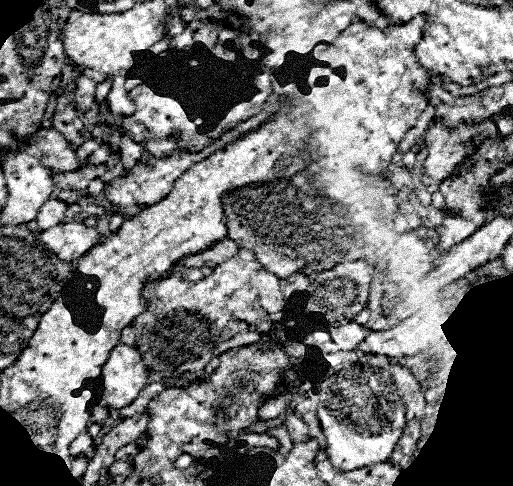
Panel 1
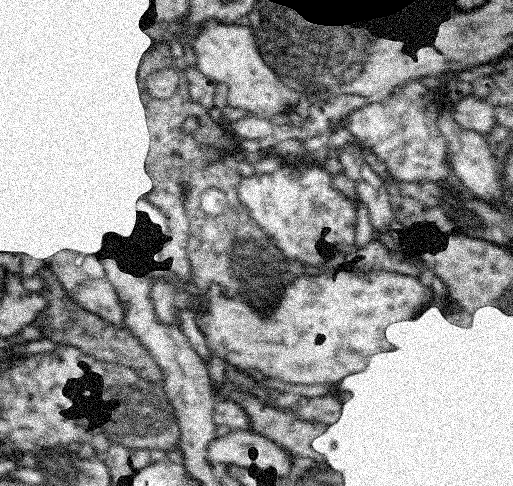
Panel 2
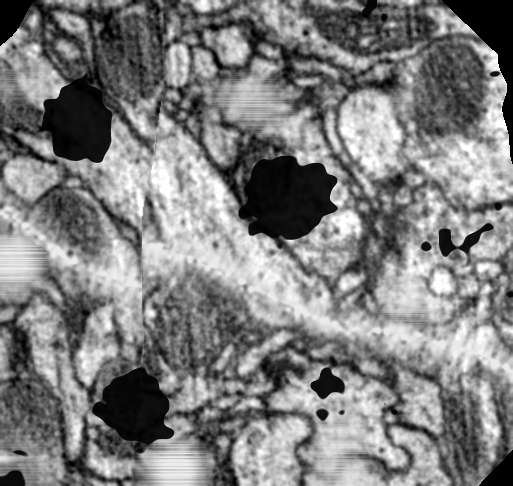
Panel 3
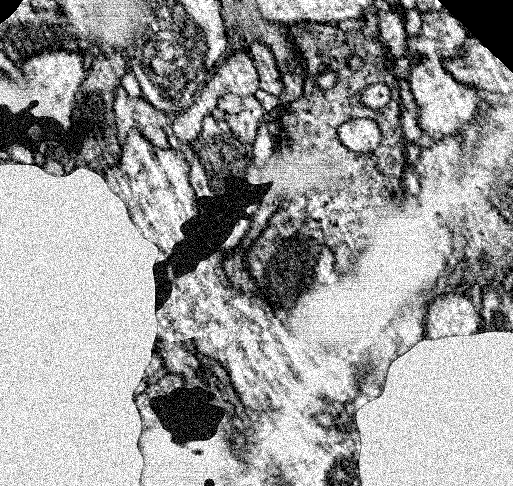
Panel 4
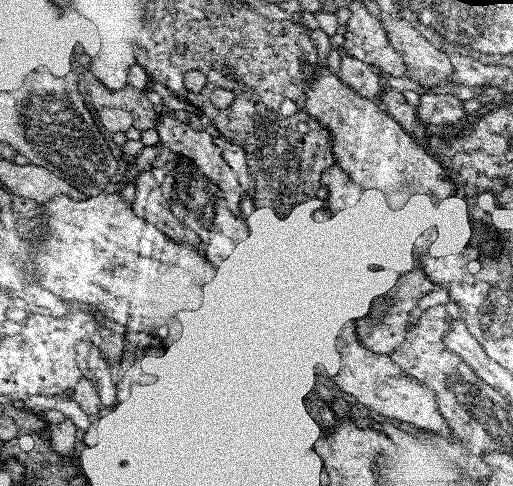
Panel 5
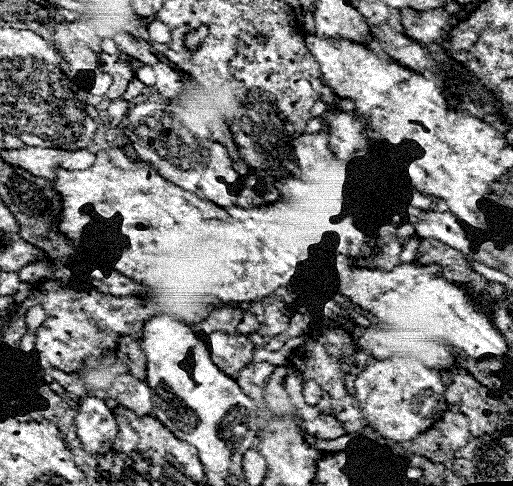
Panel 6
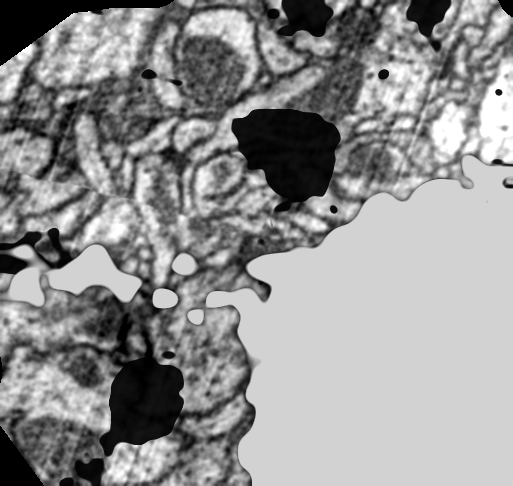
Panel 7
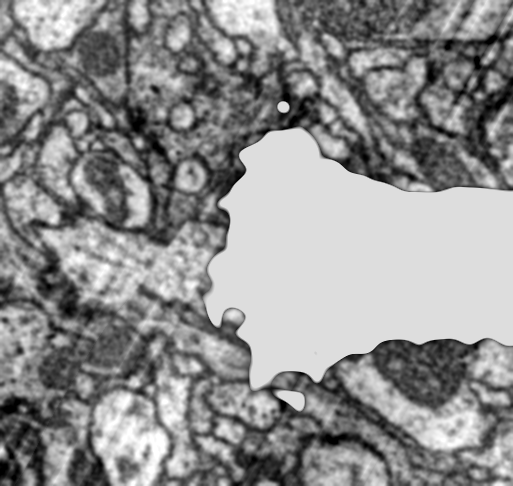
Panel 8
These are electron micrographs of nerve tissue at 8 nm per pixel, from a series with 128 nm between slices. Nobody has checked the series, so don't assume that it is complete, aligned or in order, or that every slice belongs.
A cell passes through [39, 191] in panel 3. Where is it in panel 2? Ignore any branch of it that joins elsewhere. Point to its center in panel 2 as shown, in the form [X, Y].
[18, 309]

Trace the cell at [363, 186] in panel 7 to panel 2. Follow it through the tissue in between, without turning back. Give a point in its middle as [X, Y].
[81, 272]

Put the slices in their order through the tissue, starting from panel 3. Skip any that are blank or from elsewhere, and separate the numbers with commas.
3, 1, 7, 2, 8, 4, 6, 5

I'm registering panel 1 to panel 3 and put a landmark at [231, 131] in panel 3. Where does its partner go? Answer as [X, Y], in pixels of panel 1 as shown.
[126, 178]

